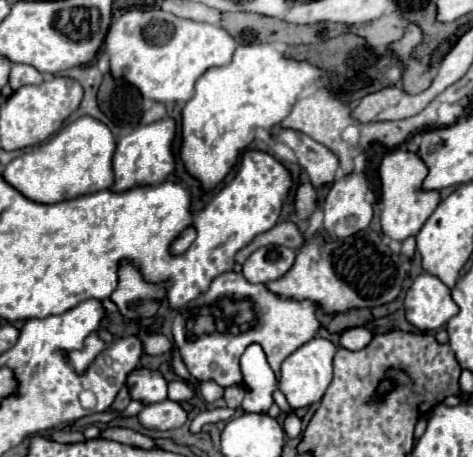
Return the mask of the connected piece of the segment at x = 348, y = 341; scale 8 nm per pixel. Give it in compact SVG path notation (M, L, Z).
M350 327L340 333L340 345L352 351L364 349L370 343L370 339L372 339L372 333L364 327Z

